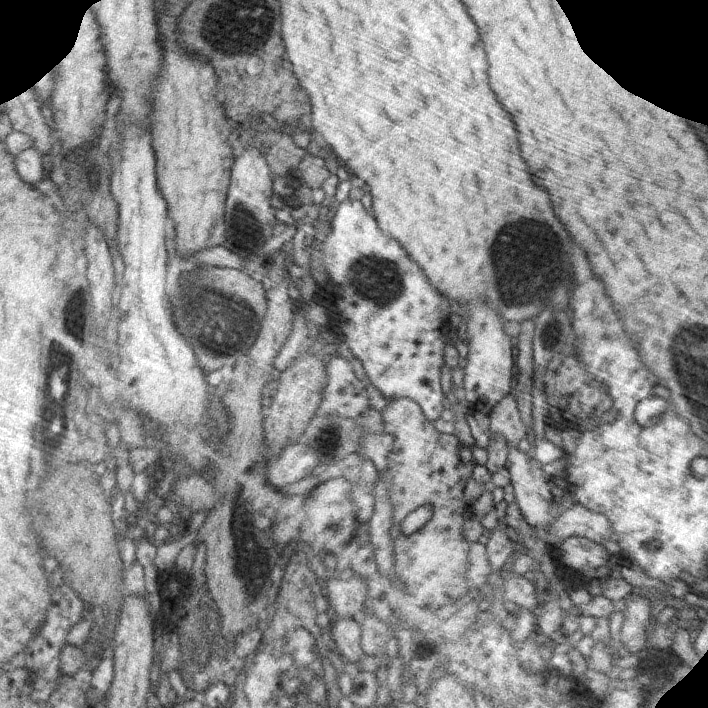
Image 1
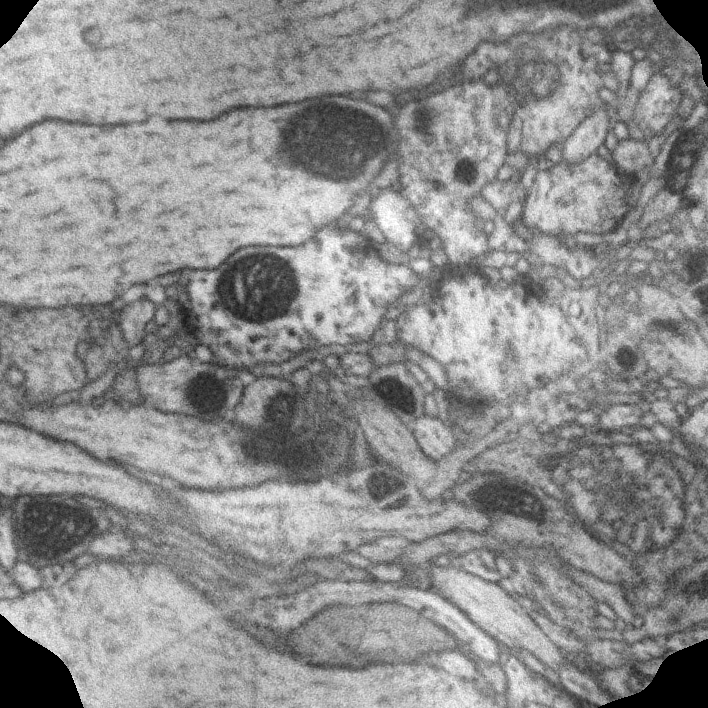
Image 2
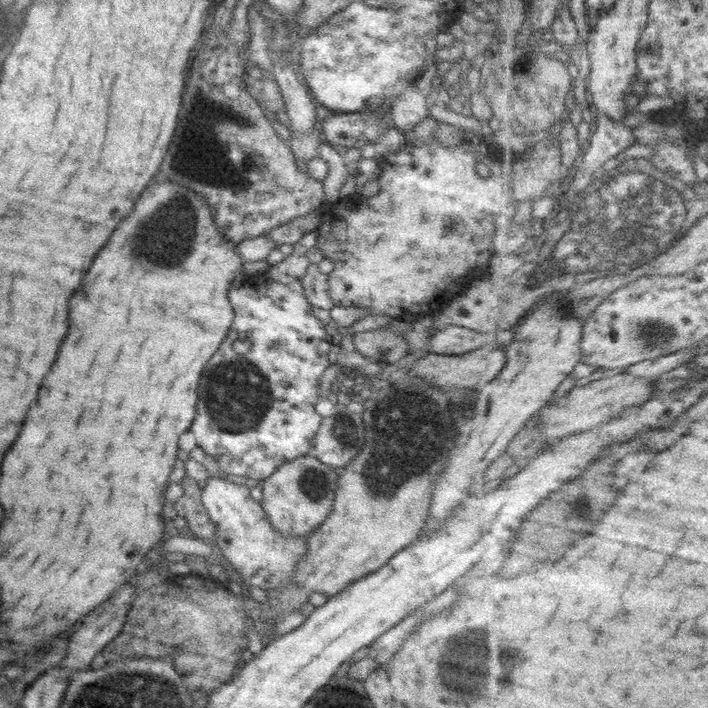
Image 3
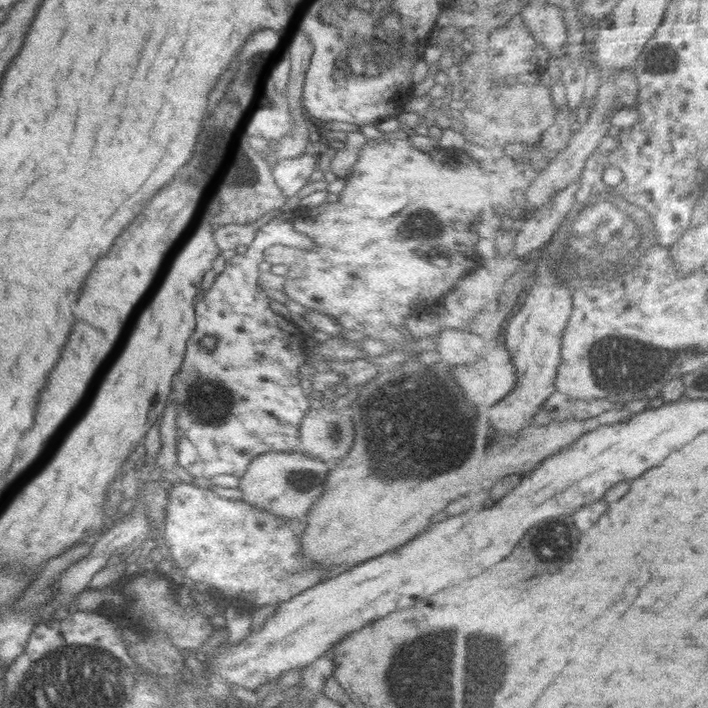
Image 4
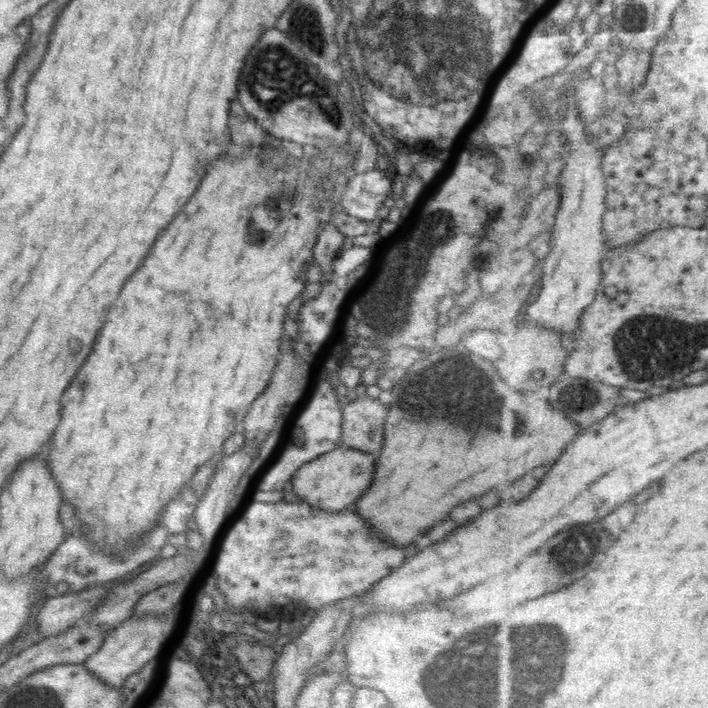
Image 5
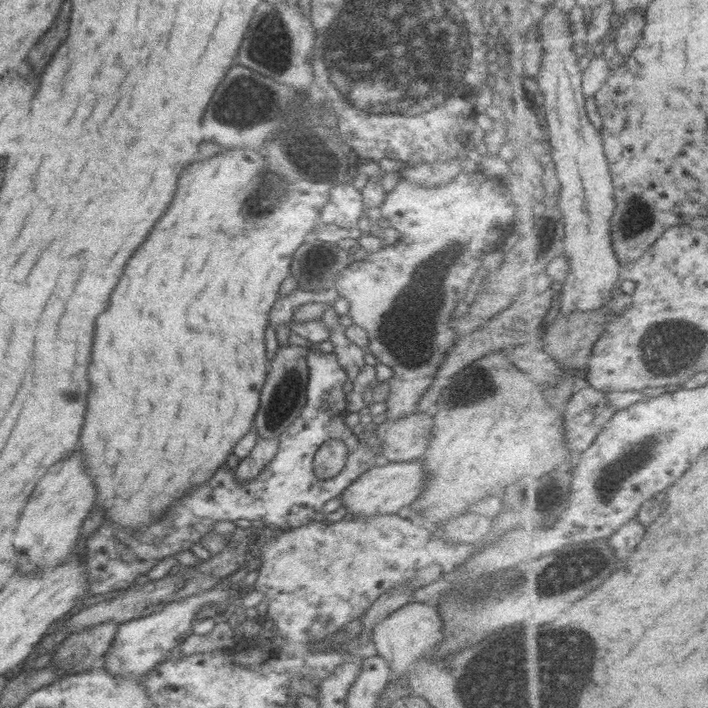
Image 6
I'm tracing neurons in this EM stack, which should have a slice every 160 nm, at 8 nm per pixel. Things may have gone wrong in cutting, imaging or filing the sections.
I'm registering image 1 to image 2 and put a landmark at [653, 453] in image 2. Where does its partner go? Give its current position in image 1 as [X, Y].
[334, 697]

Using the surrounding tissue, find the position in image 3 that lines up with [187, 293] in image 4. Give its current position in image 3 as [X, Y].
[223, 298]

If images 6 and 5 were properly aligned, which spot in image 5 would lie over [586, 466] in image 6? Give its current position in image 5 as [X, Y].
[563, 462]

